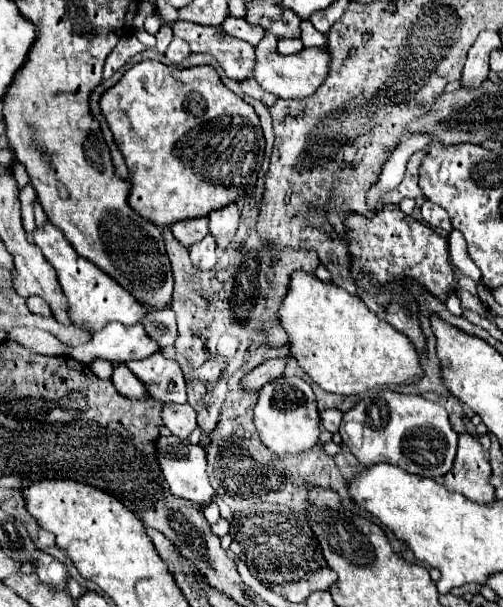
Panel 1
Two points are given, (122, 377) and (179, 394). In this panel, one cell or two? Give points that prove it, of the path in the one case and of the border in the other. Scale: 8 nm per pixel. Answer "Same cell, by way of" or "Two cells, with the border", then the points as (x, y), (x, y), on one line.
Two cells, with the border (126, 364), (126, 367), (142, 383), (145, 383), (146, 389), (152, 394), (152, 398)

